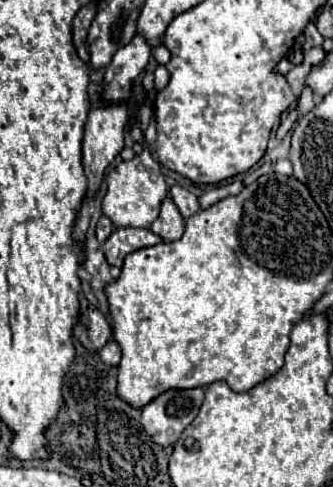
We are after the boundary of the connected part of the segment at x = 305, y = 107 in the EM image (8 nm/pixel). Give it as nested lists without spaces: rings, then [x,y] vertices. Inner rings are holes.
[[[305,86],[303,92],[301,92],[301,96],[299,96],[299,104],[297,104],[297,108],[299,108],[301,114],[307,114],[313,106],[315,106],[315,102],[313,102],[313,90],[311,90],[309,86]]]

